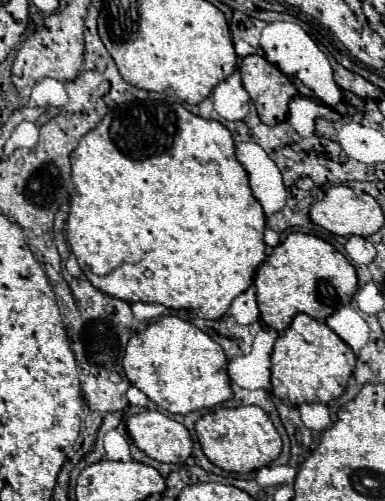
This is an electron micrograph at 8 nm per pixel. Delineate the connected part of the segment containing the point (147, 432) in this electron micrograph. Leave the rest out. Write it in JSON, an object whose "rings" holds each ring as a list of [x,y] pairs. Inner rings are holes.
{"rings":[[[143,410],[127,420],[127,430],[137,448],[159,462],[185,462],[193,452],[189,430],[159,410]]]}

